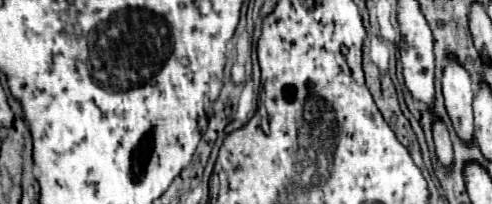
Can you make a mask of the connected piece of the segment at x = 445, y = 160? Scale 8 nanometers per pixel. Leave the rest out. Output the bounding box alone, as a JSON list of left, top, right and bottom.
[433,121,453,169]

